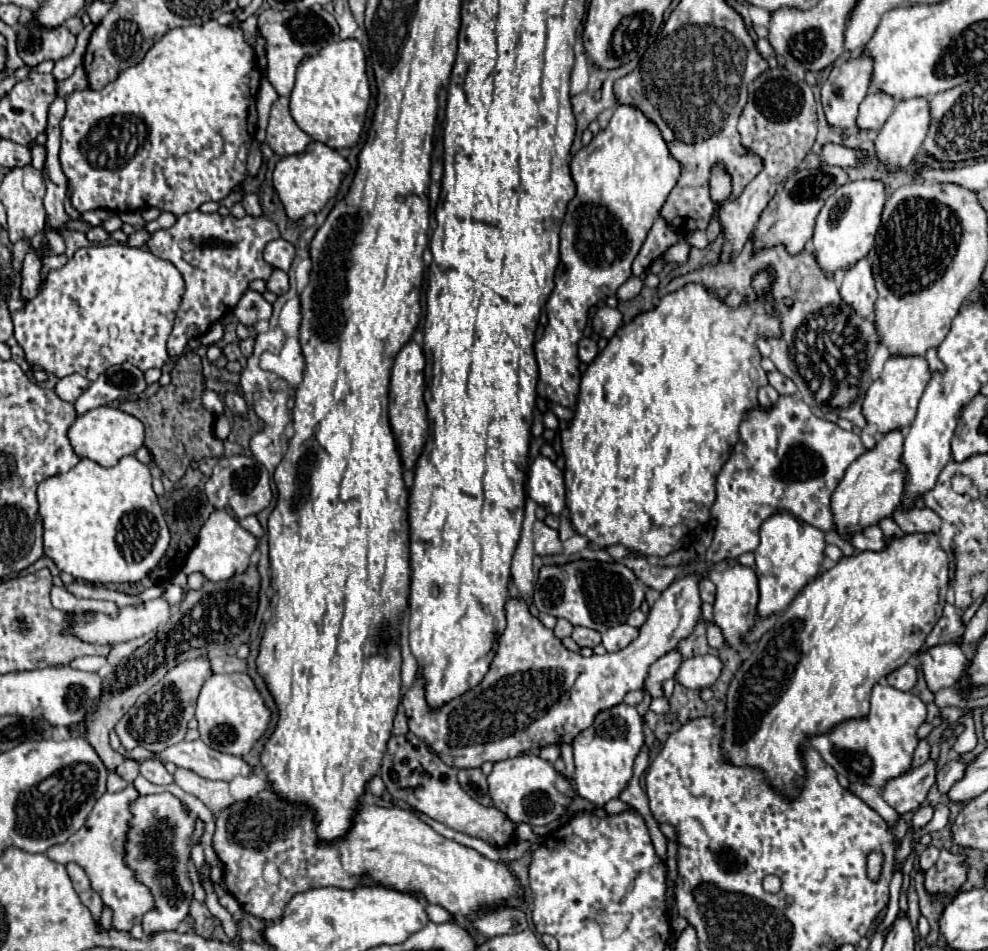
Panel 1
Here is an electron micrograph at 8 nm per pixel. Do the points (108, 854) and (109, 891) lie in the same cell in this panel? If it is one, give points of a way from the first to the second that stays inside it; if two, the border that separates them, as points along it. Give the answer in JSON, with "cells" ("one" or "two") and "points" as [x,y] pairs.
{"cells":"one","points":[[100,872]]}

